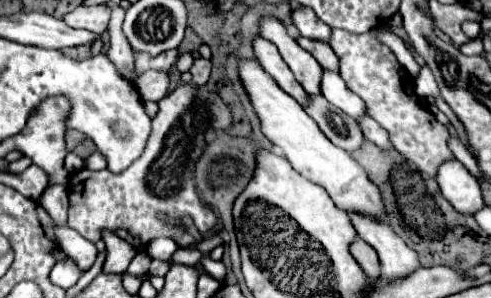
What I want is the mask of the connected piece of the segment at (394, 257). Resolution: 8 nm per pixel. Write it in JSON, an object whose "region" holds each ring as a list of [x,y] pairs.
{"region":[[[349,214],[357,234],[371,244],[381,260],[381,280],[393,282],[401,280],[421,268],[419,256],[409,248],[387,224],[381,224],[373,218],[361,214]]]}

